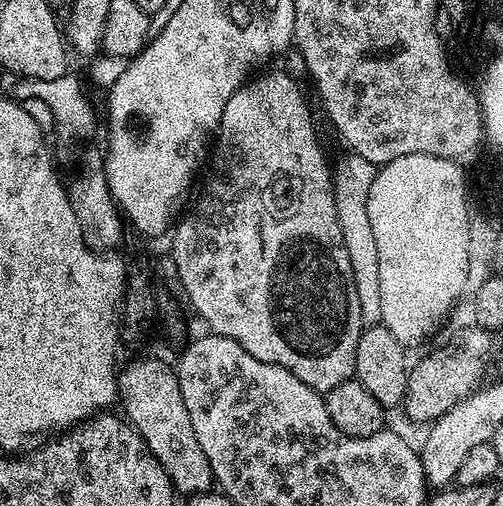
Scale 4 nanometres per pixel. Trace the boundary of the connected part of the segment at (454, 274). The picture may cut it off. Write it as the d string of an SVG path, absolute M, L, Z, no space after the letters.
M410 154L388 162L386 166L378 167L373 188L369 188L369 224L373 224L373 236L377 240L377 260L381 264L381 316L382 325L397 336L404 348L419 346L443 321L447 313L455 306L455 301L464 296L467 287L463 284L463 270L467 270L467 221L464 217L463 192L459 180L463 177L458 167L458 161L449 158L438 158L428 154Z

